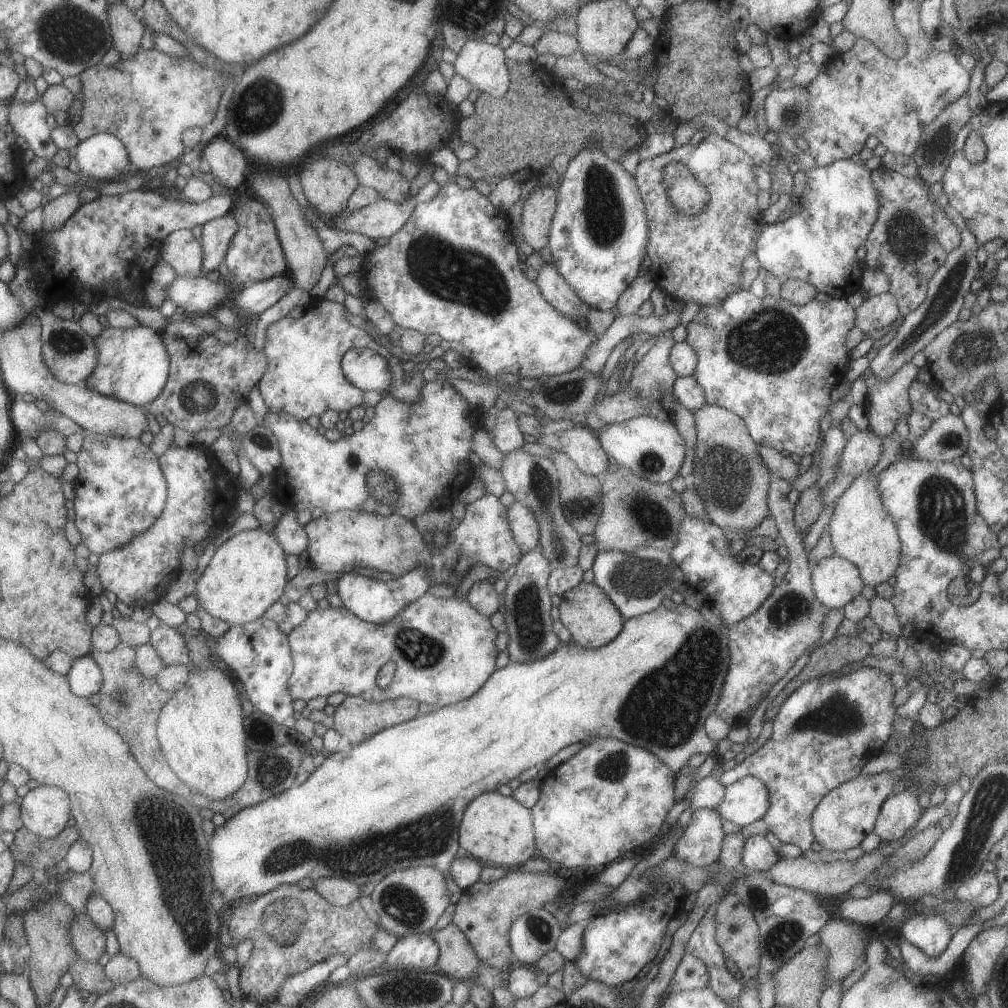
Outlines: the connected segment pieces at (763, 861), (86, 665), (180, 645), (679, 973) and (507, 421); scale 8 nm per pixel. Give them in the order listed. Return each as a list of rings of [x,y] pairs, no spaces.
[[[757,835],[745,840],[742,851],[742,866],[752,870],[767,871],[780,859],[777,850],[765,836]]]
[[[91,654],[77,658],[66,674],[71,691],[79,697],[91,697],[103,685],[103,672]]]
[[[166,623],[152,625],[149,643],[166,665],[188,665],[191,663],[189,648],[176,627]]]
[[[686,953],[677,966],[669,990],[672,992],[703,989],[709,986],[709,980],[710,977],[704,962],[692,953]]]
[[[513,407],[498,409],[496,428],[490,432],[493,443],[502,455],[520,449],[524,443],[523,431],[519,425],[519,413]]]

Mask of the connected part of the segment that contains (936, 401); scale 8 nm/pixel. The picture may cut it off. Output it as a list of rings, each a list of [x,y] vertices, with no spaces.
[[[918,379],[909,384],[909,399],[914,411],[927,414],[932,420],[949,413],[949,404],[938,395],[937,390]]]

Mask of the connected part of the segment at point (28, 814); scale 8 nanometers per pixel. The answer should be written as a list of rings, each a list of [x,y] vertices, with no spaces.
[[[40,785],[19,802],[24,826],[39,837],[58,836],[70,820],[69,794],[56,785]]]

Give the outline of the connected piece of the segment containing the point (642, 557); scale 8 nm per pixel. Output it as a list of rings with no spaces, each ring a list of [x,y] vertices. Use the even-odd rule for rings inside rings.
[[[640,547],[630,553],[603,550],[593,562],[593,582],[606,593],[624,619],[634,618],[657,609],[672,594],[674,570],[676,563],[669,551],[652,547]]]

